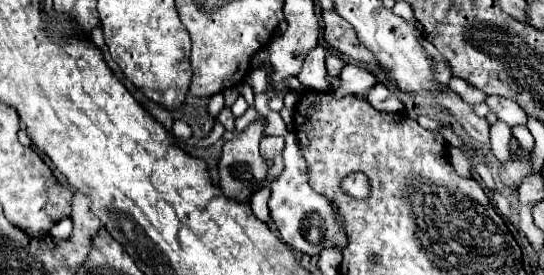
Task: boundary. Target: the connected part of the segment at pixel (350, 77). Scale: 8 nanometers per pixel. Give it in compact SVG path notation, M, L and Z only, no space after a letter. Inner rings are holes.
M347 63L347 65L343 67L343 71L341 71L341 87L339 87L339 91L335 93L335 97L341 99L341 97L345 97L347 93L353 93L353 95L363 97L375 83L377 83L377 79L375 79L373 73L369 73L369 71L363 69L363 67L357 67L357 65L353 65L353 63Z

